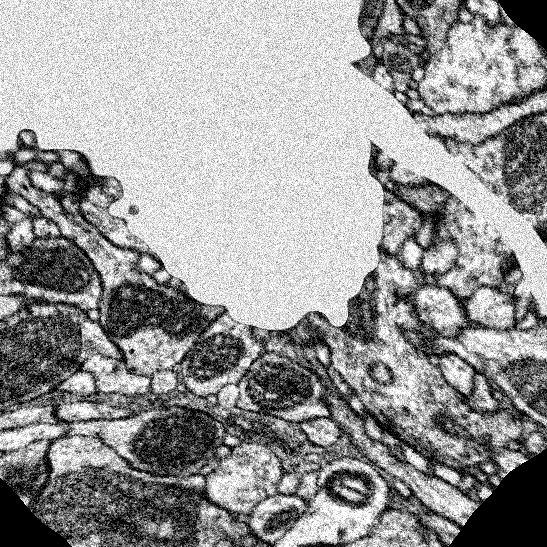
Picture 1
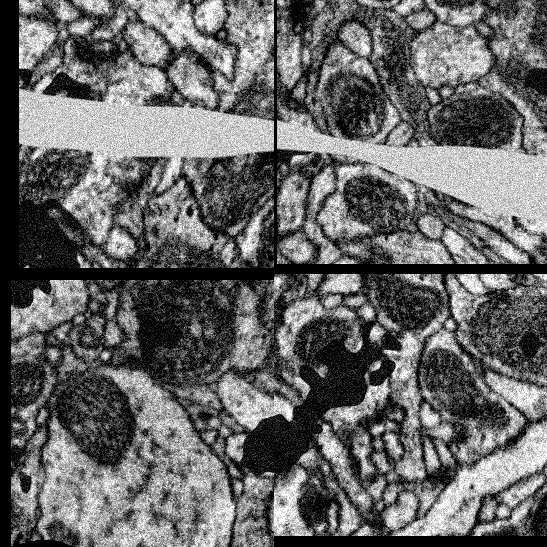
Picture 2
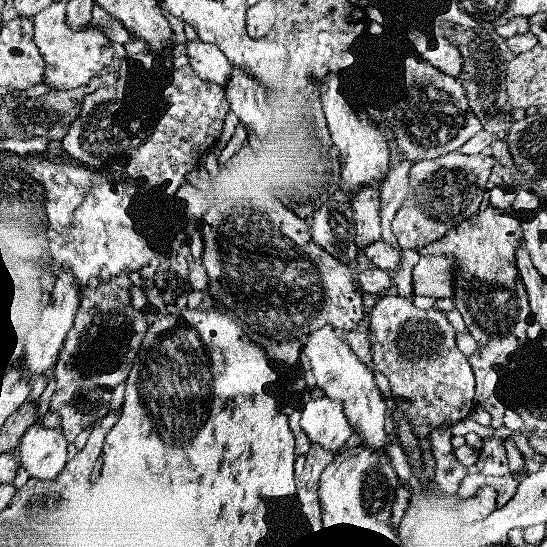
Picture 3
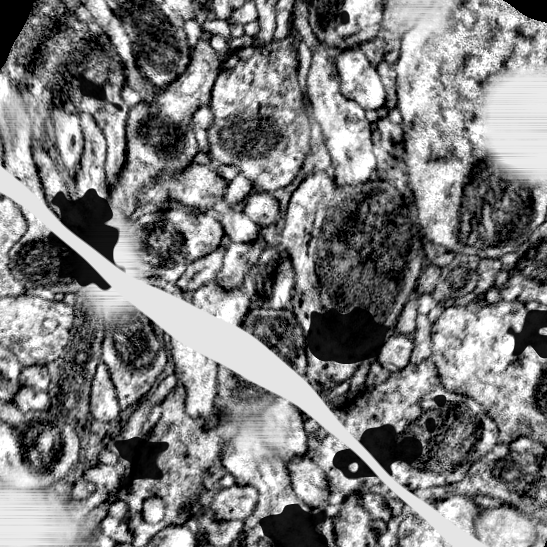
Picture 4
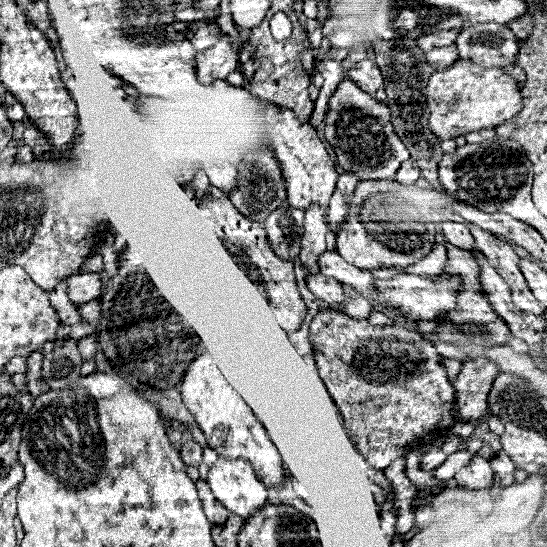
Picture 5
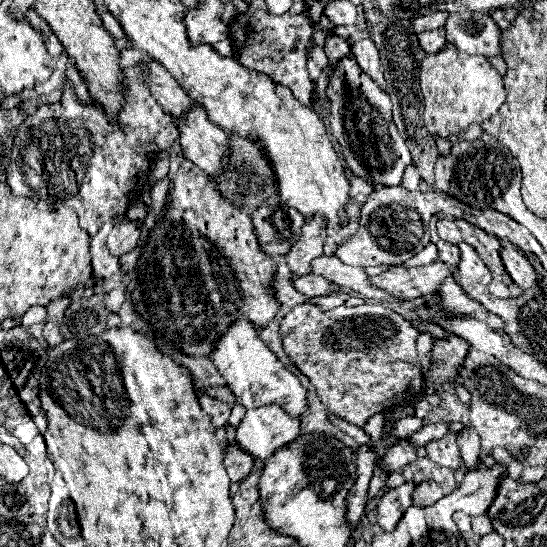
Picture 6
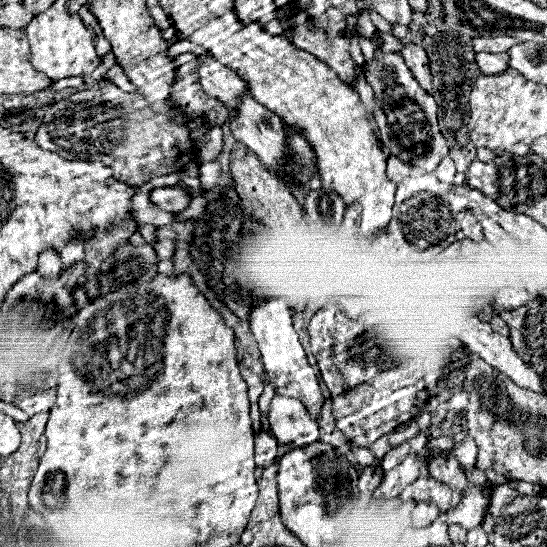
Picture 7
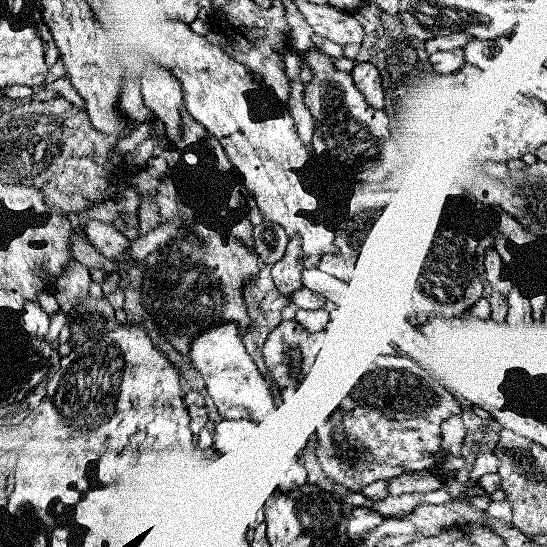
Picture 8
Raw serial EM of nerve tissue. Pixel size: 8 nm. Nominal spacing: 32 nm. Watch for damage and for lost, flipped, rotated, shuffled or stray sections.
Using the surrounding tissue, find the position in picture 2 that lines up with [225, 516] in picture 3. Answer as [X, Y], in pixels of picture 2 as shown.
[157, 521]

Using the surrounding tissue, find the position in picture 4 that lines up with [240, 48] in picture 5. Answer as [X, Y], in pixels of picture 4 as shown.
[202, 509]

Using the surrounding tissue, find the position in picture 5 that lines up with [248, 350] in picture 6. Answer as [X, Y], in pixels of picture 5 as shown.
[212, 381]

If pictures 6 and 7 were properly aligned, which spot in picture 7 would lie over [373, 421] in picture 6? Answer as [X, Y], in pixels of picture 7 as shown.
[379, 443]

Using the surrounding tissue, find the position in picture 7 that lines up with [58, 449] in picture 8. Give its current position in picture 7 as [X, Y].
[90, 414]

